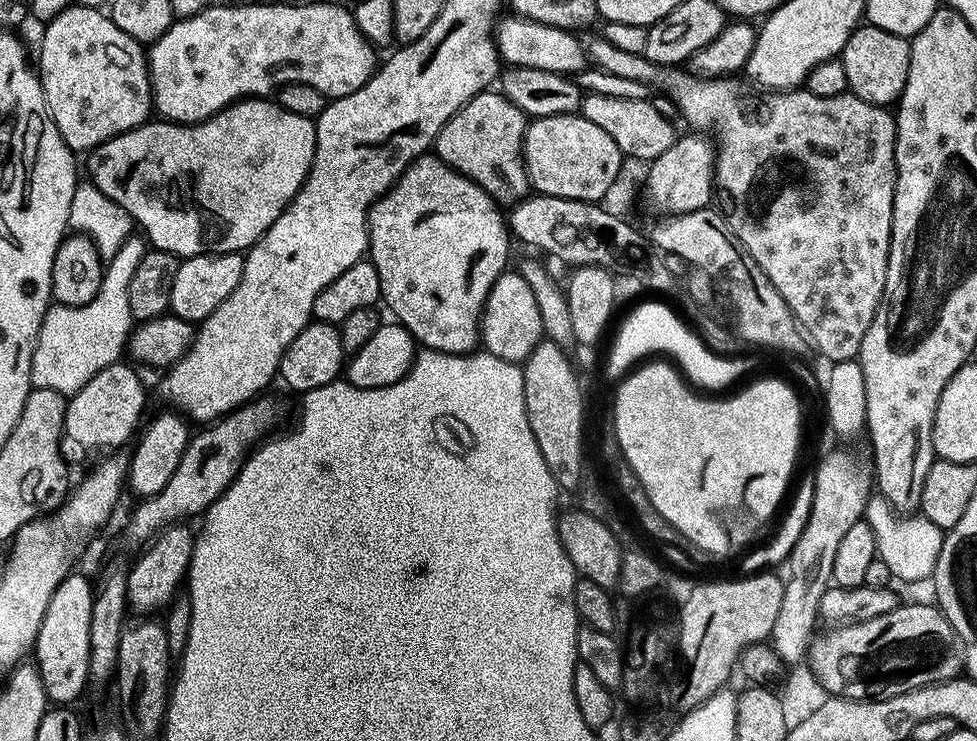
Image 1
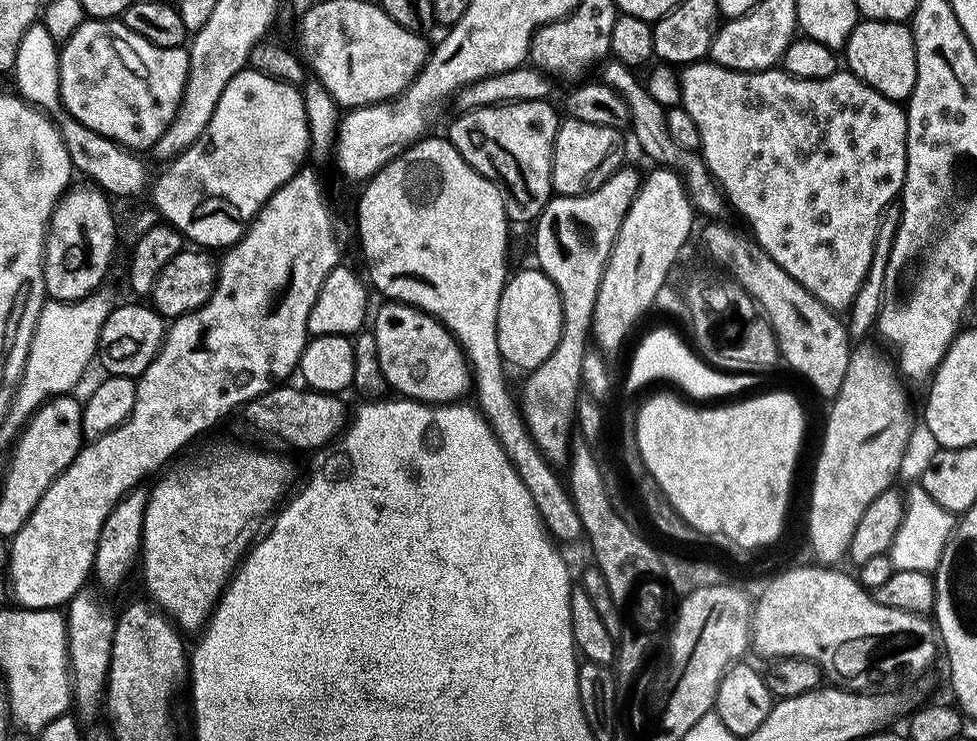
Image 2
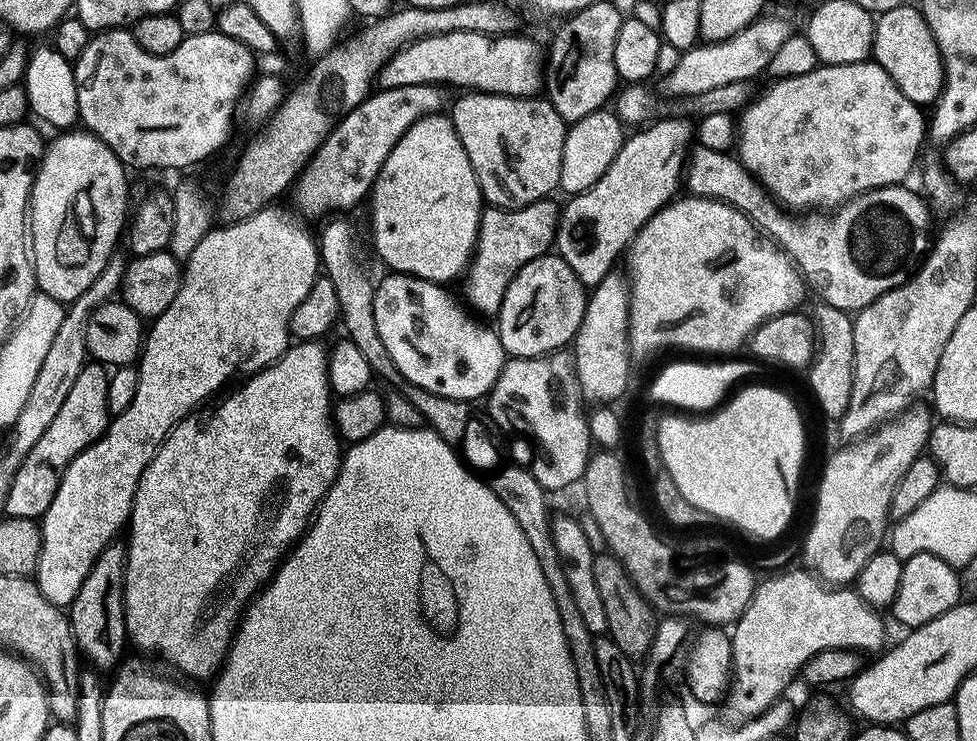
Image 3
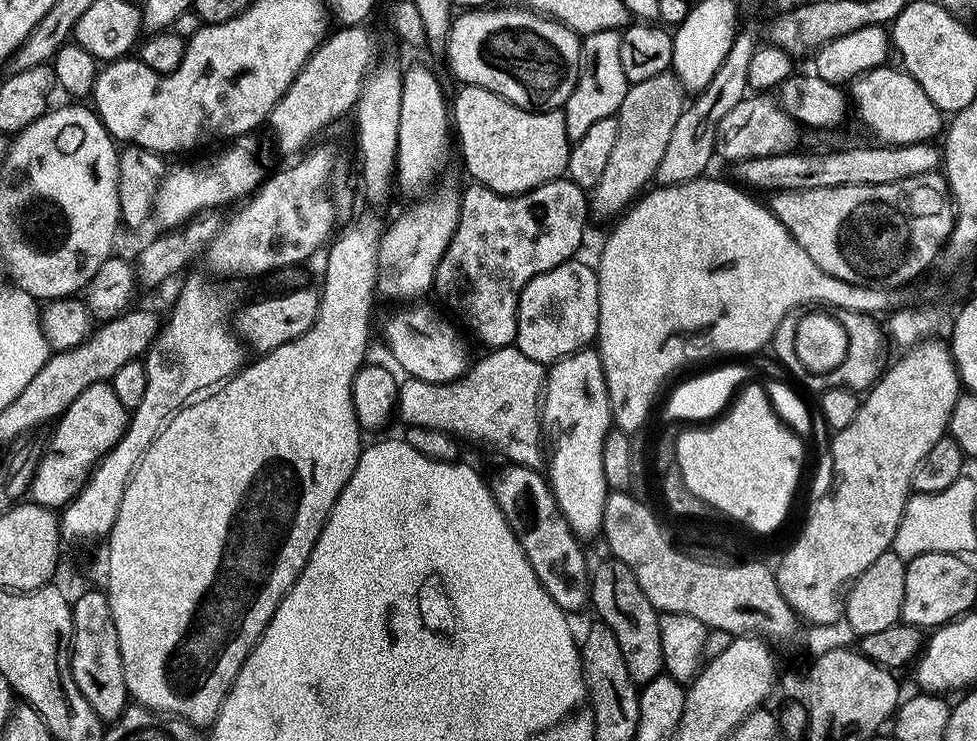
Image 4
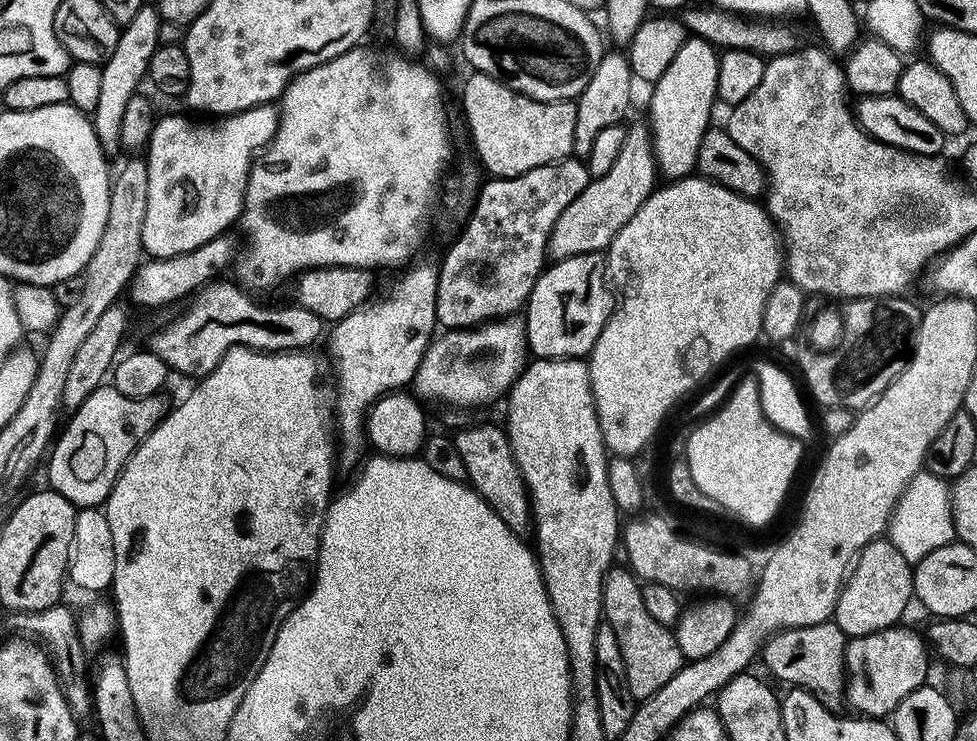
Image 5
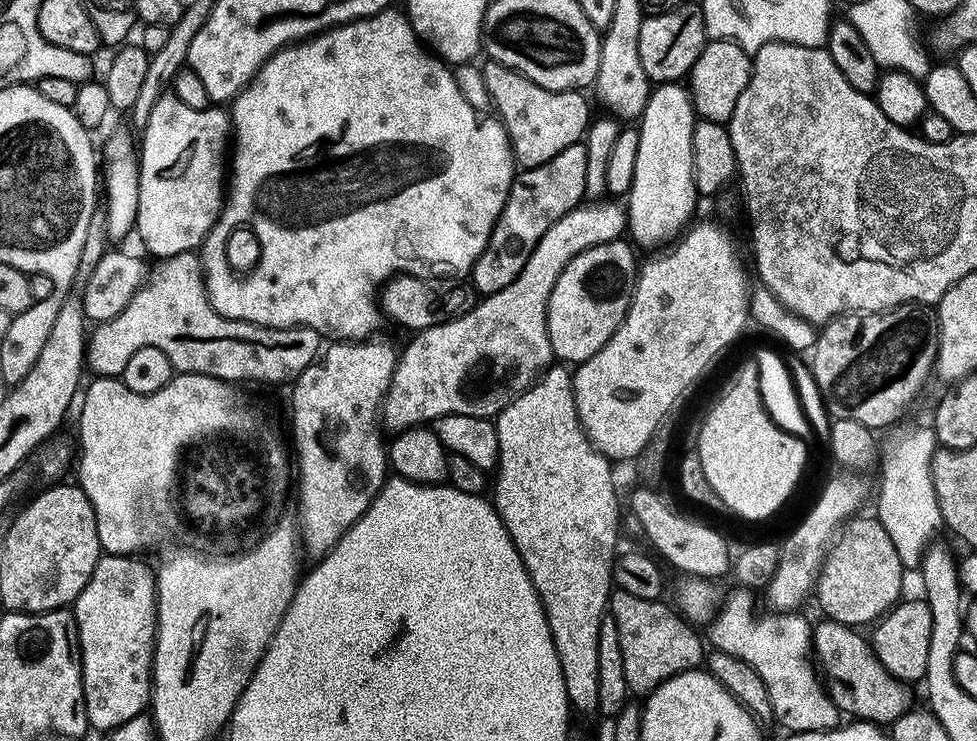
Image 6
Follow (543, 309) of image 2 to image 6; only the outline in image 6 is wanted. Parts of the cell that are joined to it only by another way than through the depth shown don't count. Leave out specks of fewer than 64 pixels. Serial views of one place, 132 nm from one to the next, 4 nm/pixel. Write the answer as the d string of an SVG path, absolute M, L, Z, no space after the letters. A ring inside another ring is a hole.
M617 238L590 250L582 250L582 254L578 254L568 263L566 270L562 270L558 282L554 282L554 290L548 299L548 333L552 354L557 361L589 360L591 356L598 354L598 350L602 350L602 346L606 346L606 342L610 342L614 330L618 330L618 326L626 318L632 292L636 289L638 271L638 259L636 260L631 247L633 245L627 239Z

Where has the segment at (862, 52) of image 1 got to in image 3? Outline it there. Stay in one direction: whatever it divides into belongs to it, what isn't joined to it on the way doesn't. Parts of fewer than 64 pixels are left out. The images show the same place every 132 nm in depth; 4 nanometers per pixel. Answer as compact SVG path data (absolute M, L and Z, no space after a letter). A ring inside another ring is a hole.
M901 2L894 10L879 13L874 23L876 29L872 56L876 63L882 66L882 70L886 70L886 74L890 74L890 78L894 78L898 90L902 90L910 102L921 106L935 105L944 88L944 60L919 7L912 5L911 8L908 2Z

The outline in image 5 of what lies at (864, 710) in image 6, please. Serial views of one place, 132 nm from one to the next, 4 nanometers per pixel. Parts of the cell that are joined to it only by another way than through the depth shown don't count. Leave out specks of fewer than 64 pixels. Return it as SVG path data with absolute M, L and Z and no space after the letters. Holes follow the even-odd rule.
M834 620L814 626L783 629L773 633L760 650L769 672L785 685L804 688L814 694L824 706L839 711L844 704L846 683L845 646L848 637Z

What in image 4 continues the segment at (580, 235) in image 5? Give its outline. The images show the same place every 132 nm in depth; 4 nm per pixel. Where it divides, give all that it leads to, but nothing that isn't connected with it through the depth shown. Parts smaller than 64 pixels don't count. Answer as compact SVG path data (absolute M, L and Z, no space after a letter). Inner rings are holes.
M671 71L658 74L654 78L646 78L646 82L628 85L626 98L622 98L620 111L615 115L618 122L618 142L614 142L614 150L606 162L606 170L602 170L602 178L598 178L595 188L590 192L590 208L595 215L597 212L600 216L619 217L653 183L658 162L662 162L662 154L666 154L670 133L674 131L674 126L685 107L685 93Z

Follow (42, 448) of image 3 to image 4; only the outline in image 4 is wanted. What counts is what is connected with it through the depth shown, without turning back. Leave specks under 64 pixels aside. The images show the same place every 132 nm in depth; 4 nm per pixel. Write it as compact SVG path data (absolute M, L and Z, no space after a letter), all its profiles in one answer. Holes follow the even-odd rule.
M111 383L86 386L74 402L55 421L56 429L48 440L48 448L41 451L36 462L36 472L30 485L31 503L41 504L43 508L63 510L84 488L93 468L103 456L122 438L128 428L129 409L118 402Z

